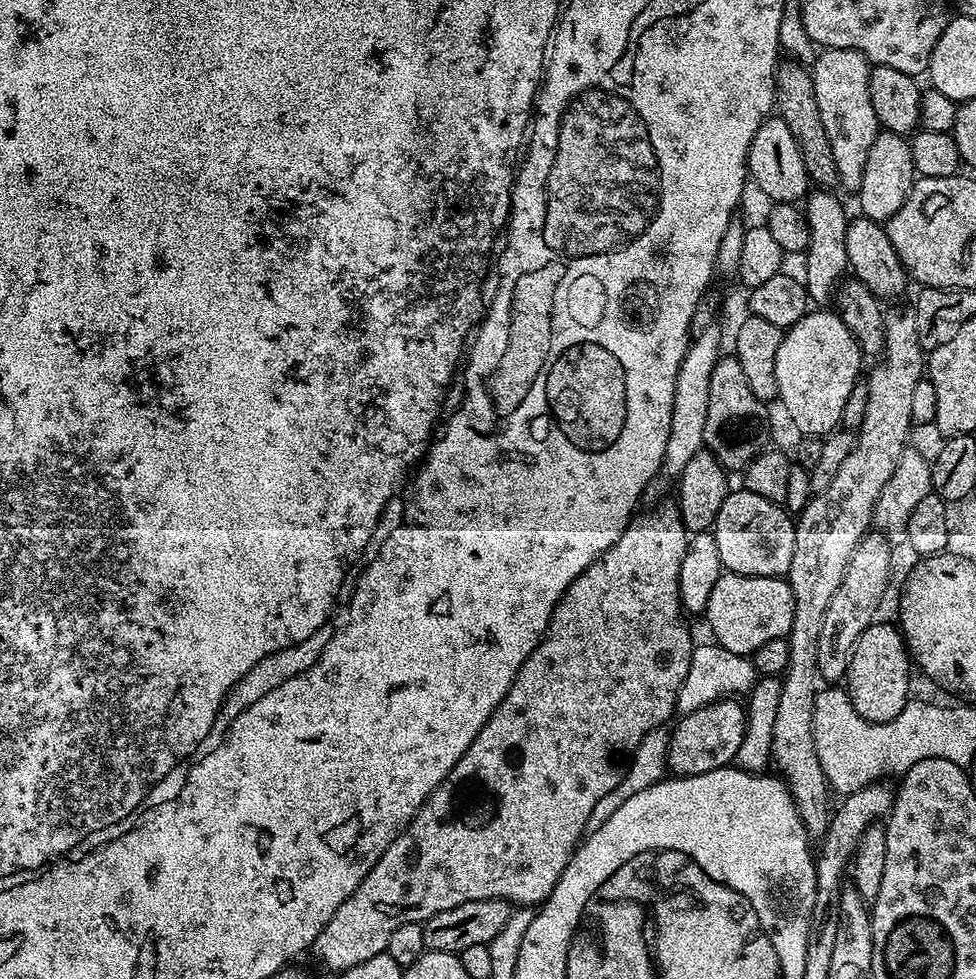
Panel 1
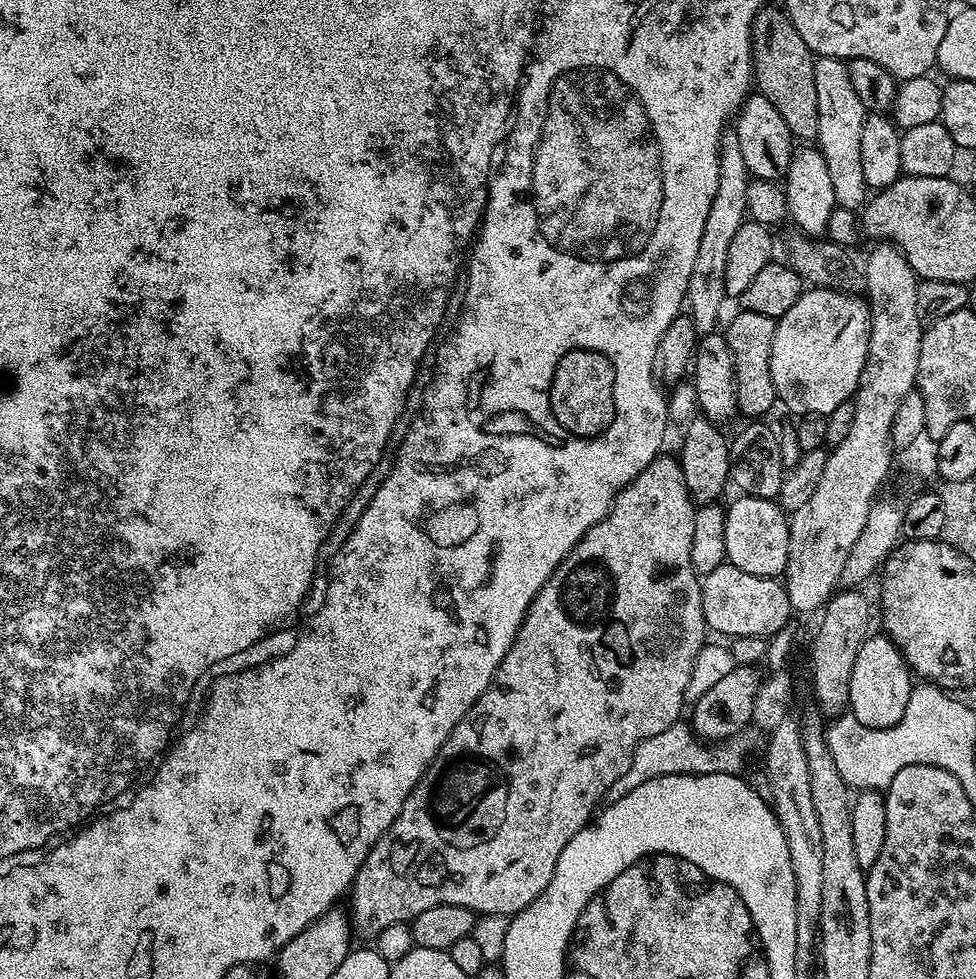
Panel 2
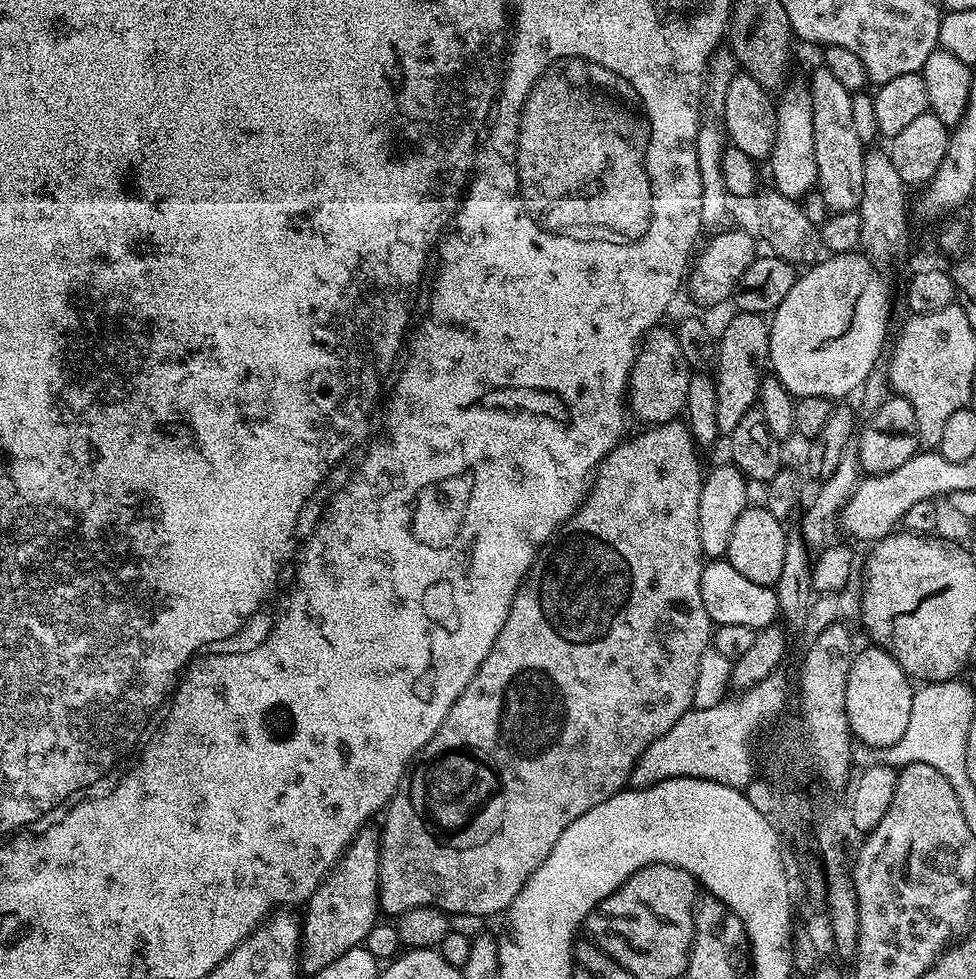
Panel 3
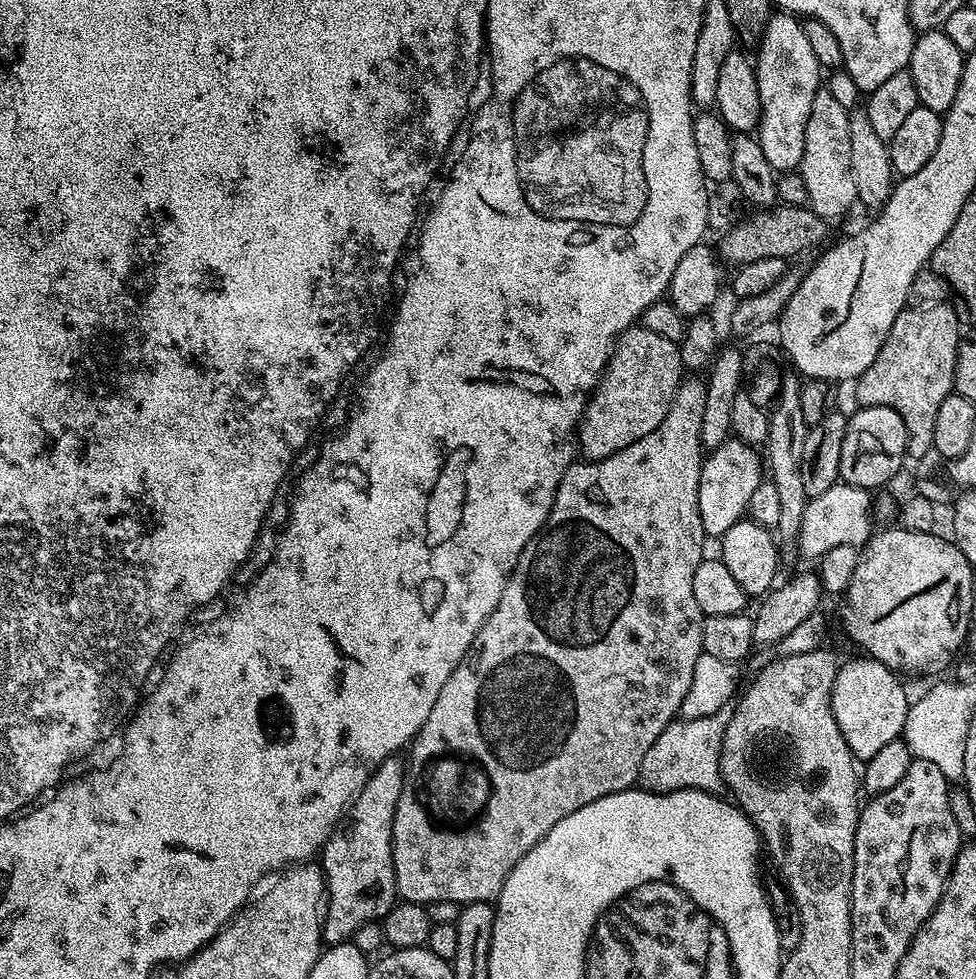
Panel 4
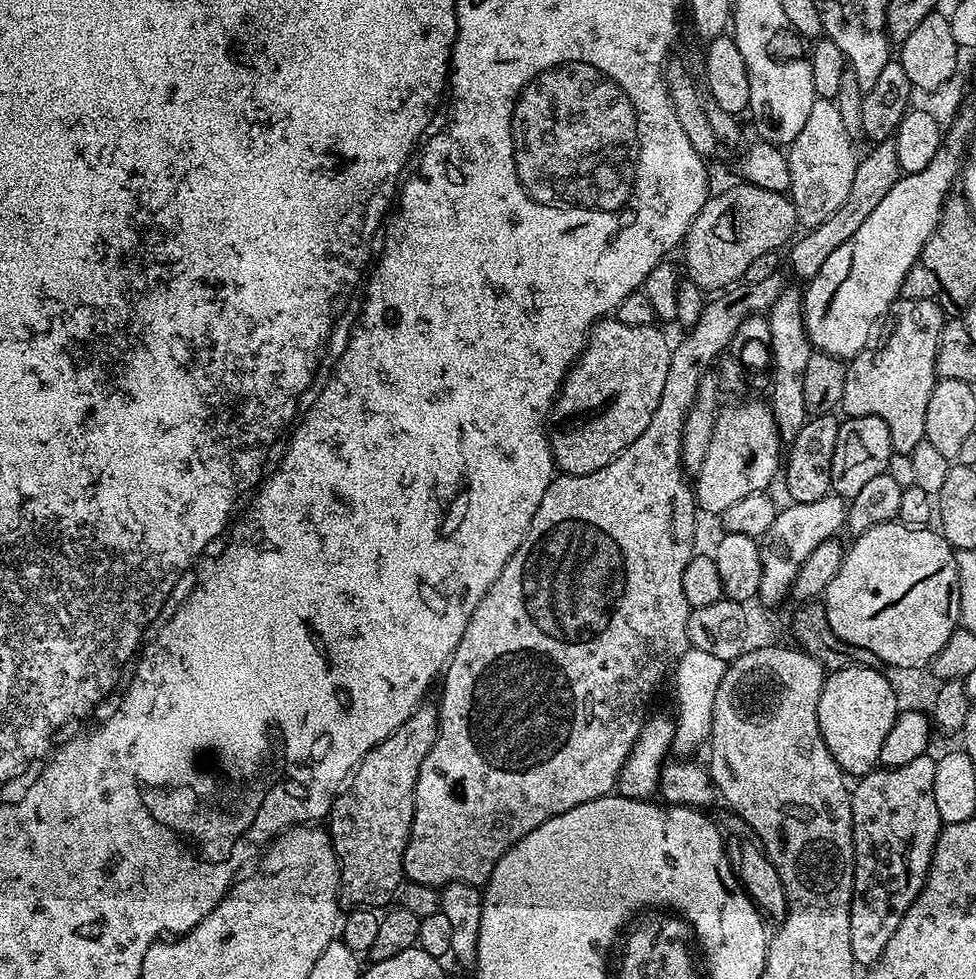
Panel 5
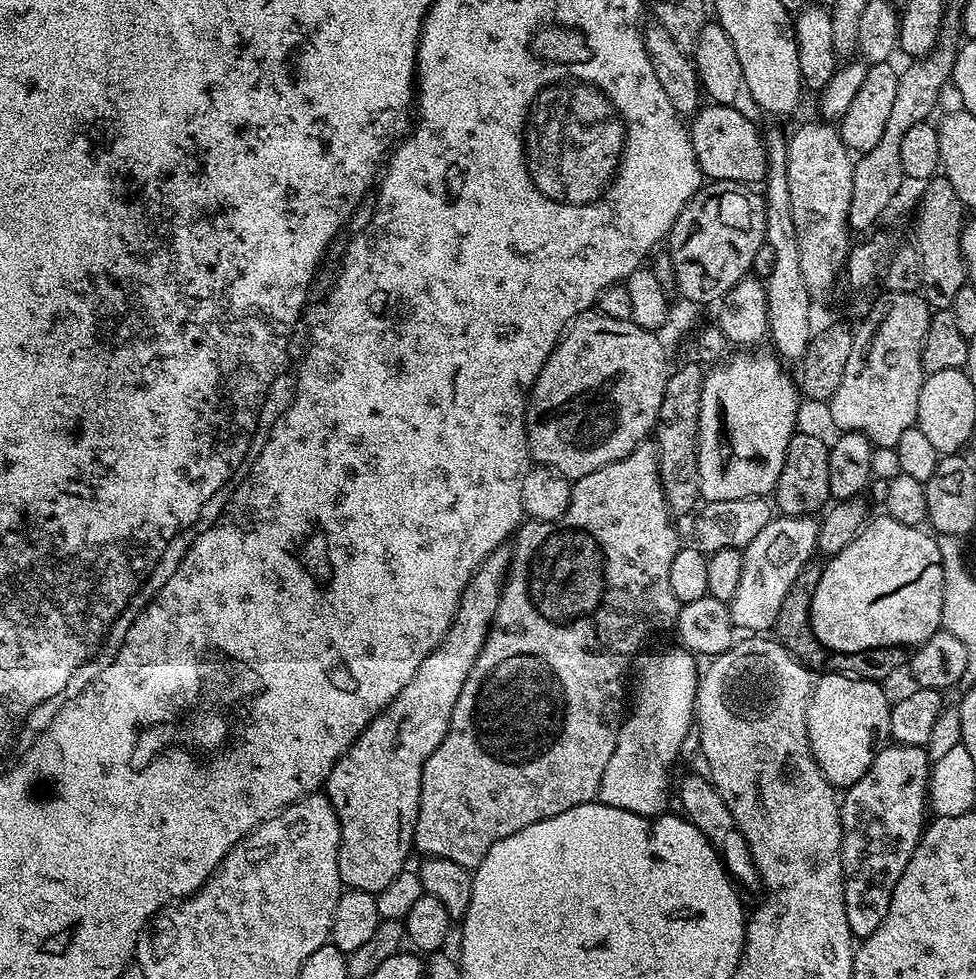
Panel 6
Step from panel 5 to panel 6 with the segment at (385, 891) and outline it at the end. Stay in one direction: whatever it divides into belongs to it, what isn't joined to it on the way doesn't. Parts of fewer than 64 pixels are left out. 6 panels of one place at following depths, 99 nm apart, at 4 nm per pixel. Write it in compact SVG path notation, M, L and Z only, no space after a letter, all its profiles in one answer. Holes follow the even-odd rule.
M507 547L495 548L470 578L462 598L458 602L456 617L446 630L442 642L418 666L414 678L402 686L400 693L388 704L384 711L378 713L362 730L362 734L348 748L344 755L336 759L326 781L326 795L332 801L336 817L340 823L340 849L338 850L338 870L340 882L345 889L373 894L386 890L399 872L405 871L408 855L413 855L414 830L420 809L422 794L422 770L426 758L438 750L450 718L454 714L454 702L462 694L462 686L482 650L492 625L498 602L502 598L504 581L508 579L508 566L512 563L512 553Z

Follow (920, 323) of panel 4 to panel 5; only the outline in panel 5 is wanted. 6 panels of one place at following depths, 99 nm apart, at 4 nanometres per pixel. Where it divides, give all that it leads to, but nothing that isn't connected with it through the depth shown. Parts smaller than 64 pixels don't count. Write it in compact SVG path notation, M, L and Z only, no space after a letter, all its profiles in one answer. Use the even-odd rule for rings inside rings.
M897 299L892 303L891 309L884 313L883 320L876 325L871 338L868 339L868 344L858 353L857 356L851 357L850 363L847 365L848 373L846 374L846 390L840 399L843 411L848 416L877 416L882 418L882 422L886 422L886 426L890 430L890 438L892 439L893 453L911 456L912 451L924 439L924 431L926 430L926 406L930 403L930 394L934 390L937 382L936 375L936 351L940 345L940 335L944 329L946 313L939 308L939 303L936 300L923 300L922 302L914 302L913 300Z

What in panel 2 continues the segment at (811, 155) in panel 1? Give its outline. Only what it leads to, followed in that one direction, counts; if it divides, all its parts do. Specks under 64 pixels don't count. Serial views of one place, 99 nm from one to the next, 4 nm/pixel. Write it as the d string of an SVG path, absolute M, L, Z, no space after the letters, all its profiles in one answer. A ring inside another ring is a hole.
M765 6L752 23L752 75L759 95L762 95L782 114L782 122L791 130L793 137L800 142L815 141L818 134L818 90L814 90L814 53L802 42L802 34L794 26L783 7Z

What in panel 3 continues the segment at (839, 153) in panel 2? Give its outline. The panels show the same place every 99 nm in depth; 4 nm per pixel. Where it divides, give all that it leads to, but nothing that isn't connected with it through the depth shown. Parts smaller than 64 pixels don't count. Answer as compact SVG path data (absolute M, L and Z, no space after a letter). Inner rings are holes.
M817 67L818 70L812 76L812 84L810 83L810 91L812 93L812 117L814 118L814 158L818 162L818 178L816 179L818 190L822 194L822 198L826 202L826 206L833 213L838 212L854 212L857 211L862 202L862 170L863 160L866 153L866 146L858 138L858 133L854 130L854 117L850 110L850 102L853 98L853 93L846 90L846 86L842 86L842 82L838 82L838 78L834 78L834 74L830 74L830 70L826 67Z

